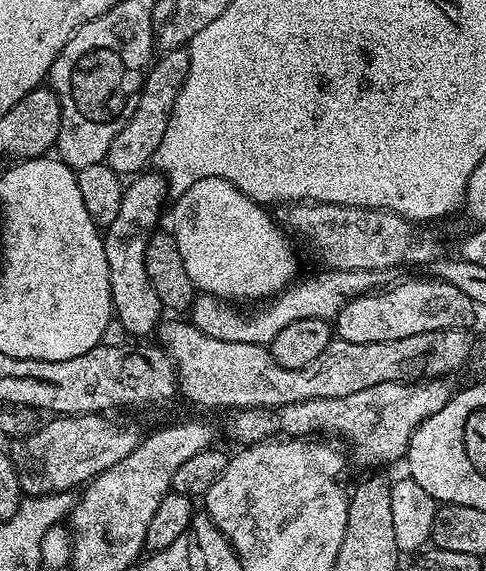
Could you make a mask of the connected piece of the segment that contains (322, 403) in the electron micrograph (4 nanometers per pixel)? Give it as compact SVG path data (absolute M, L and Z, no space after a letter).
M448 378L422 380L419 382L378 382L378 386L366 386L366 390L357 390L354 394L346 394L342 398L314 398L306 402L287 404L281 408L241 408L233 411L228 420L228 432L237 440L237 445L247 446L262 440L275 437L281 428L283 435L288 438L308 438L313 434L329 432L332 436L341 436L352 447L352 456L361 464L364 470L376 470L379 464L392 464L395 460L403 461L408 451L408 443L416 428L426 422L442 406L446 406L448 399L454 394L453 381Z

